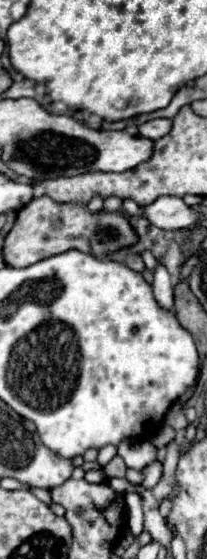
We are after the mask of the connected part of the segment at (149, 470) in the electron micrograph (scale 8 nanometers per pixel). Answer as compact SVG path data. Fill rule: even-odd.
M156 460L154 464L148 464L146 468L142 468L140 472L142 472L142 476L144 476L144 486L146 488L152 488L158 480L160 480L160 476L162 476L162 463Z

